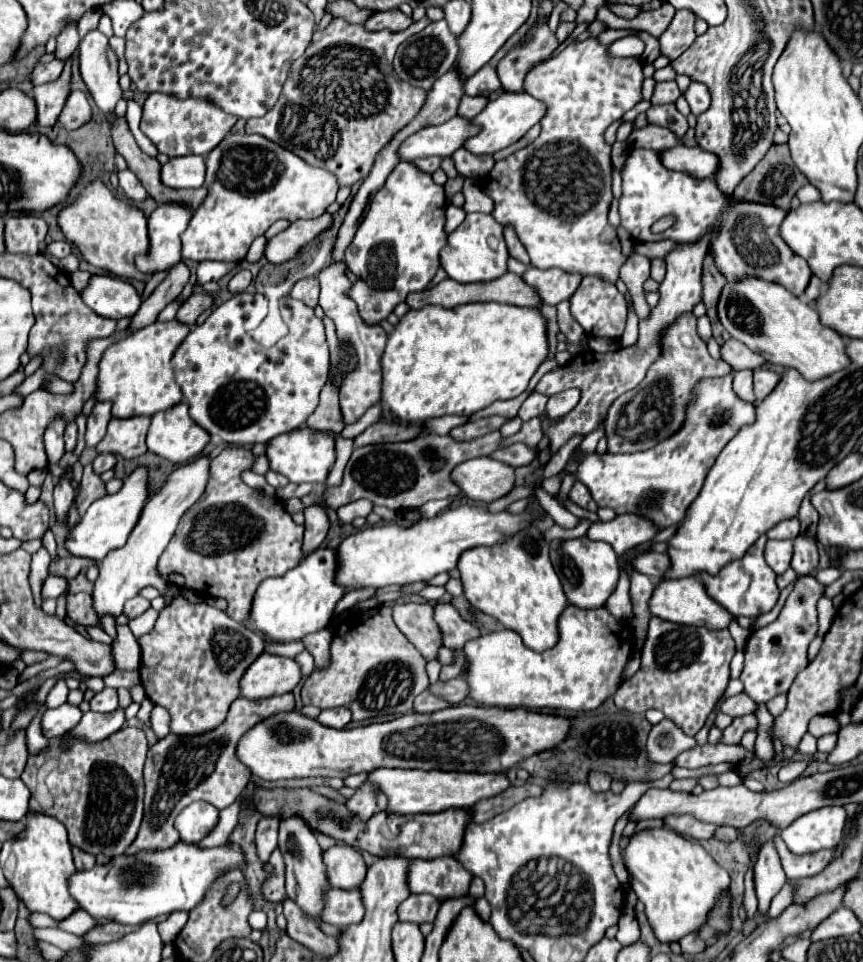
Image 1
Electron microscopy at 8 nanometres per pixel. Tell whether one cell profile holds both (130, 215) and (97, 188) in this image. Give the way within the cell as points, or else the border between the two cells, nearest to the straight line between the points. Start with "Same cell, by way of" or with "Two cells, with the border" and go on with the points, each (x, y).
Same cell, by way of (115, 221)

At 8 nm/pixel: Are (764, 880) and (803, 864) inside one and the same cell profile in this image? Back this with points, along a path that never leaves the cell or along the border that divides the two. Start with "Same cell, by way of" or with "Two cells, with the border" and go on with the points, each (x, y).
Two cells, with the border (774, 838), (774, 848), (777, 848), (785, 875), (787, 876), (788, 880)

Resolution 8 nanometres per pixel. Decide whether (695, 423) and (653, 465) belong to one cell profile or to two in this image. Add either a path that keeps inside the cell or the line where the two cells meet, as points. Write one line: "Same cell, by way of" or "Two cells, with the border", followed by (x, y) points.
Same cell, by way of (667, 452)

